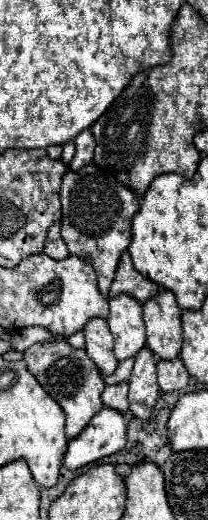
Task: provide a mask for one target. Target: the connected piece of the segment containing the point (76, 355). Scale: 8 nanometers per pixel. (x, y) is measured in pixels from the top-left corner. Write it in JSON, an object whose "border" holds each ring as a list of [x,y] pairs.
{"border":[[[62,336],[30,346],[28,350],[24,350],[24,360],[28,364],[28,370],[42,384],[42,388],[62,406],[66,414],[66,436],[68,438],[78,436],[88,426],[92,416],[102,408],[100,394],[106,388],[106,384],[96,364],[88,358],[84,350],[72,348],[68,340]]]}

